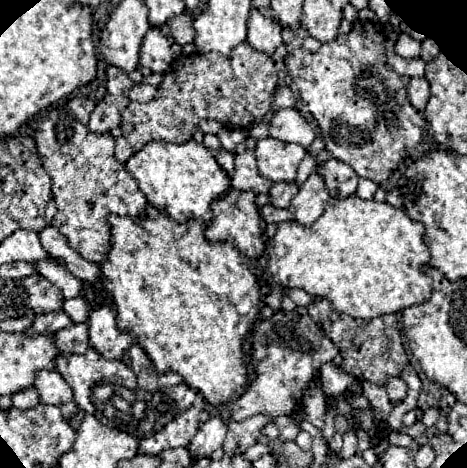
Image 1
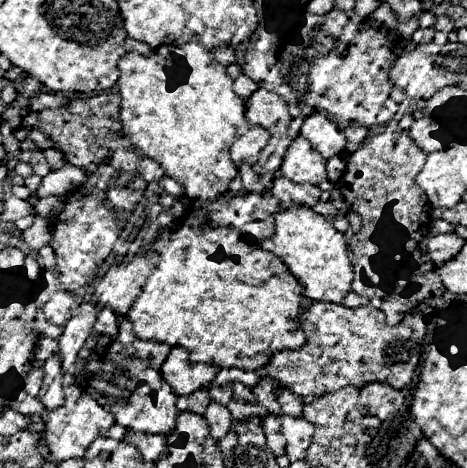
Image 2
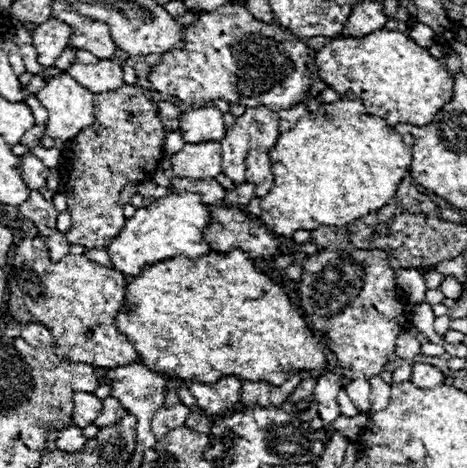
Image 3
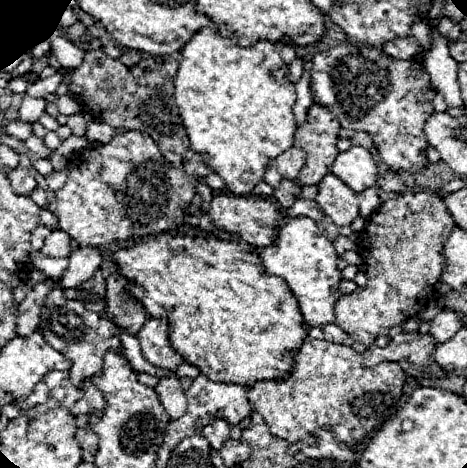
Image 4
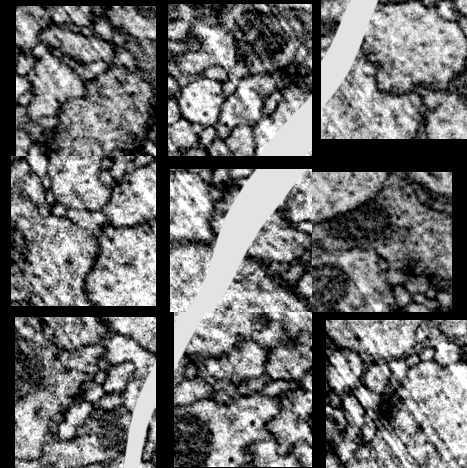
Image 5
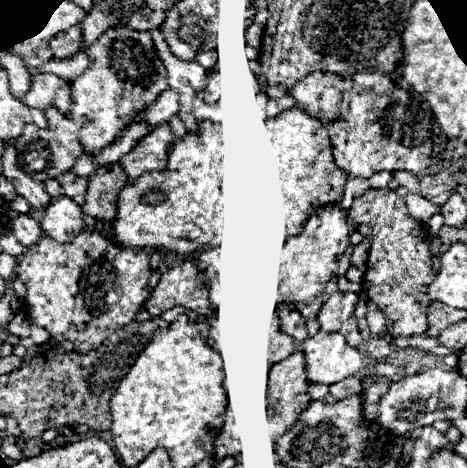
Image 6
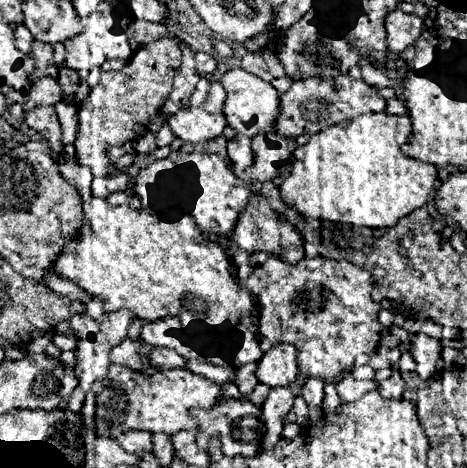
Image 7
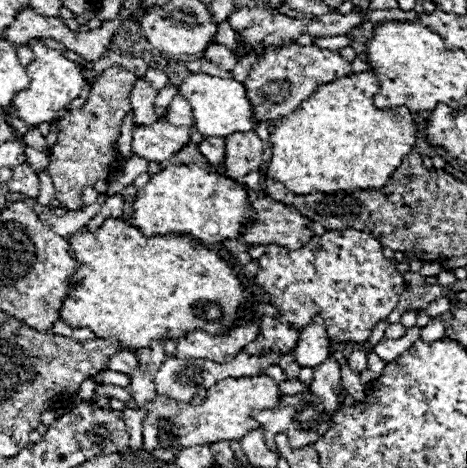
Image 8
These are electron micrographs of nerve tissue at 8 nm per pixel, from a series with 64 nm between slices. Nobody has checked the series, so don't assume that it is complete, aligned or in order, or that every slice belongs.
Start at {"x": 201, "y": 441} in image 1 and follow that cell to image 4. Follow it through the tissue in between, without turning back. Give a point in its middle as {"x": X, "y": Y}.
{"x": 56, "y": 245}

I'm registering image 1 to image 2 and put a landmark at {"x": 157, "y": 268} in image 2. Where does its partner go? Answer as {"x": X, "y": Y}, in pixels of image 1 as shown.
{"x": 220, "y": 329}

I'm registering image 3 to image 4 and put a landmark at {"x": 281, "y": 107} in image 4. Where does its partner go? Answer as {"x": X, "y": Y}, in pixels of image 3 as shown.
{"x": 302, "y": 135}

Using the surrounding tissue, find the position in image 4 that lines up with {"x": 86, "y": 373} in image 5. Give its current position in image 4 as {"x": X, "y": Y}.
{"x": 246, "y": 441}

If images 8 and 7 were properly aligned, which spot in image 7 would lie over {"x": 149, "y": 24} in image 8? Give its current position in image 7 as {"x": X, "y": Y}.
{"x": 214, "y": 8}

